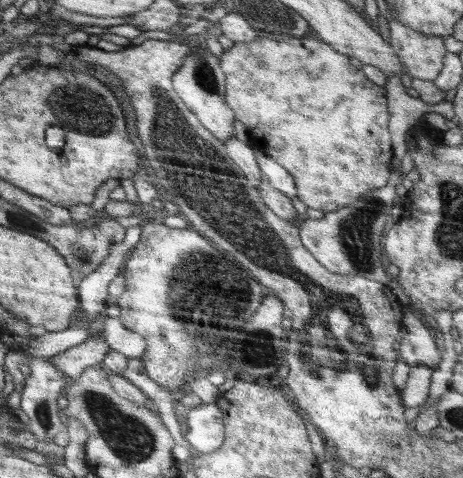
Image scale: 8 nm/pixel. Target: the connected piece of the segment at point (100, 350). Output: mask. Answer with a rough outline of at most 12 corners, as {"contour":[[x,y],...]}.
{"contour":[[101,335],[49,357],[68,381],[100,365],[109,350]]}

